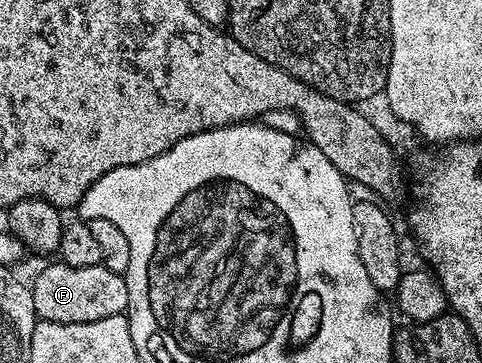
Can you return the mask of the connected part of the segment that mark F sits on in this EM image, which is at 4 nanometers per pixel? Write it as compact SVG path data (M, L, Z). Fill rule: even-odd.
M53 261L34 279L31 290L38 320L46 319L52 323L86 323L103 321L103 317L115 317L129 310L129 294L124 275L111 273L111 269L100 265L79 269L60 261Z

